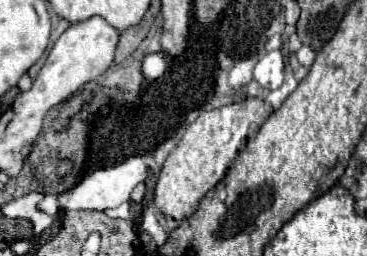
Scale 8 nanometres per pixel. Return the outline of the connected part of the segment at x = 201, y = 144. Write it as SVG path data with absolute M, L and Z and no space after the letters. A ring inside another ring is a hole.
M259 98L227 104L223 108L203 112L193 124L187 126L181 142L165 160L155 186L155 206L165 216L181 222L197 210L201 198L225 176L239 150L245 146L249 126L259 118L259 106L263 108L263 100L259 102Z

